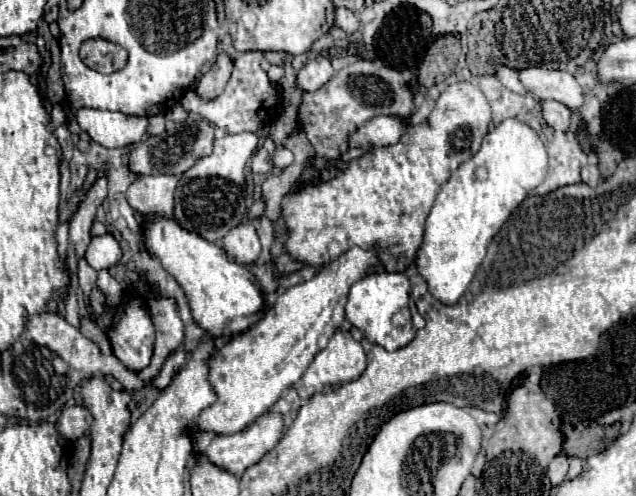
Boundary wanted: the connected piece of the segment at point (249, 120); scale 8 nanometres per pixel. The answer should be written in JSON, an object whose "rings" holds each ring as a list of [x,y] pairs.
{"rings":[[[259,51],[244,52],[234,60],[234,70],[232,76],[224,88],[224,92],[216,98],[216,100],[200,100],[196,96],[194,90],[188,90],[180,104],[184,106],[186,112],[198,112],[202,118],[206,118],[210,124],[226,130],[228,134],[238,134],[238,132],[256,132],[258,128],[258,114],[262,112],[262,108],[270,108],[276,106],[276,86],[268,80],[268,74],[262,70],[260,59],[264,55]]]}

